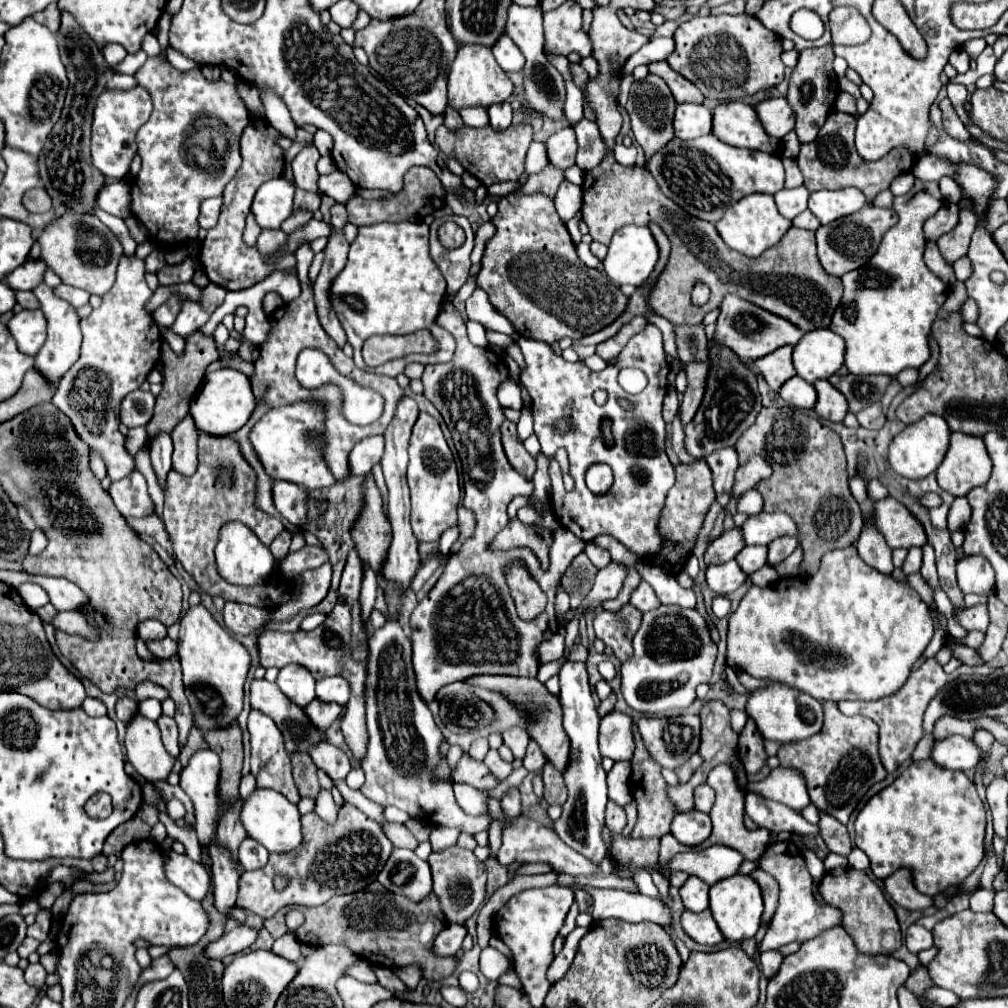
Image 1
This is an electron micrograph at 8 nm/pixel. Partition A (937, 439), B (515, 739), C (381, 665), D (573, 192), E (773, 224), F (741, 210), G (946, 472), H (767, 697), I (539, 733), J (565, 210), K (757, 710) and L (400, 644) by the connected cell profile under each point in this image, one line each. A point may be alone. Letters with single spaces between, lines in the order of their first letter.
A
B
C L
D J
E F
G
H K
I

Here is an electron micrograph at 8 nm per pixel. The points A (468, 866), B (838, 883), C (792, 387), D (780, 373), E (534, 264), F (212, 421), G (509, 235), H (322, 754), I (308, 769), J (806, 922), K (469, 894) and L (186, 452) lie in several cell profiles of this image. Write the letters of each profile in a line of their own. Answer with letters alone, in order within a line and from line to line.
A K
B
C
D
E G
F
H
I
J
L

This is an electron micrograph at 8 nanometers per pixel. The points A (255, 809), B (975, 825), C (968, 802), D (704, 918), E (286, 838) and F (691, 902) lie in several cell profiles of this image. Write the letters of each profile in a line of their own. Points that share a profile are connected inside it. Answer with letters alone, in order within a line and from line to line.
A E
B C
D
F

